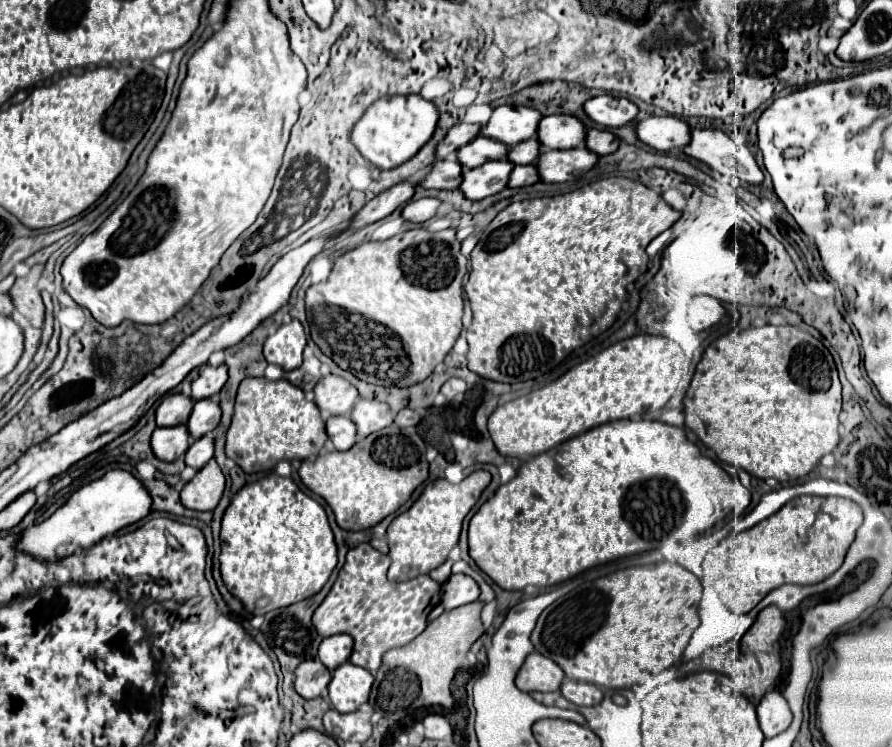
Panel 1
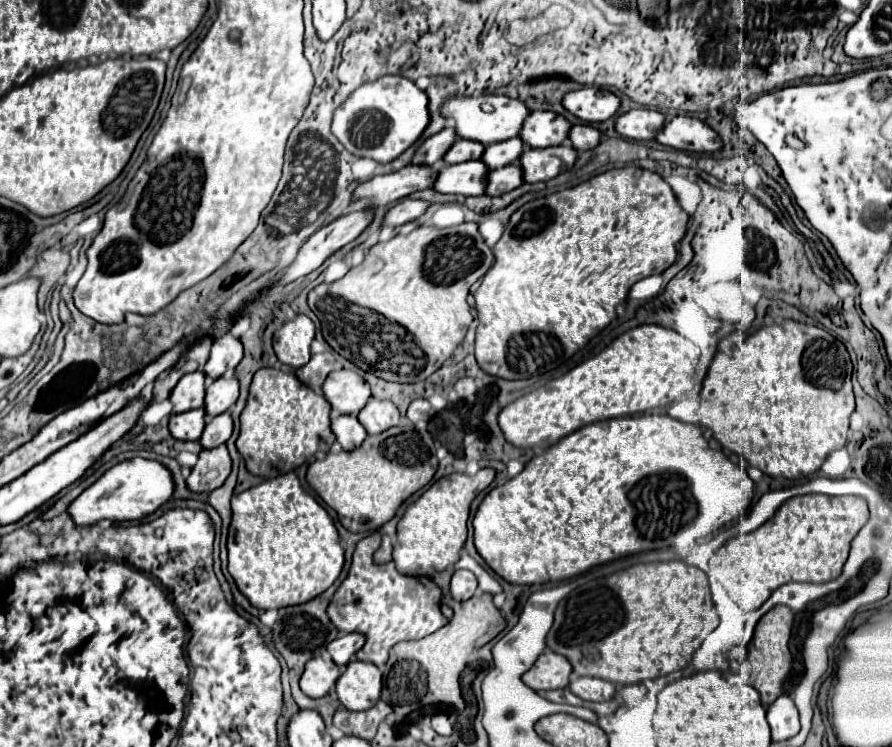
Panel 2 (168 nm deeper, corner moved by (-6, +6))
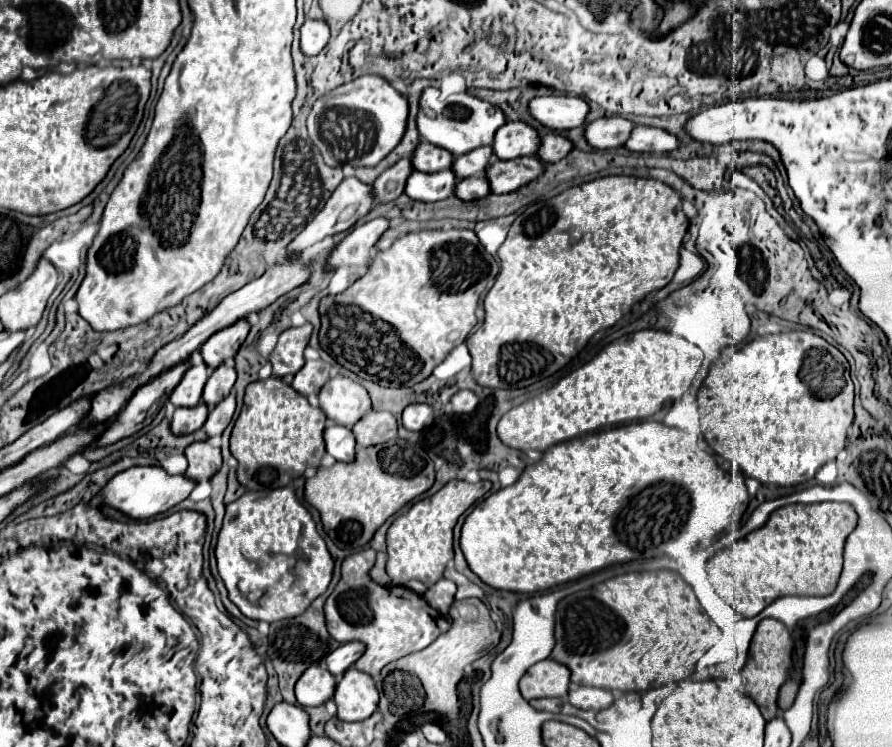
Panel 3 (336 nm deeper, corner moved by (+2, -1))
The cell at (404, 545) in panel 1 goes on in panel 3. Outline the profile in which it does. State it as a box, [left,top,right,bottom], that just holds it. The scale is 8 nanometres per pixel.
[387,481,491,585]

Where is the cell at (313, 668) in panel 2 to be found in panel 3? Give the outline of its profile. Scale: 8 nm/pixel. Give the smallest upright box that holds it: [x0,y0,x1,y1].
[295,665,335,707]

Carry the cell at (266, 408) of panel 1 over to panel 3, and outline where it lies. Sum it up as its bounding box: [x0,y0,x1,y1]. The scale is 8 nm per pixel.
[231,377,325,491]

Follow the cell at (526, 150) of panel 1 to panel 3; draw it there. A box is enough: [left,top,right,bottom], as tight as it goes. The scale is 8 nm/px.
[451,147,493,179]

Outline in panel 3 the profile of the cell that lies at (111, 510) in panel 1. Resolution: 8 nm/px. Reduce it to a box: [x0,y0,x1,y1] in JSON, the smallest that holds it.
[101,467,197,519]

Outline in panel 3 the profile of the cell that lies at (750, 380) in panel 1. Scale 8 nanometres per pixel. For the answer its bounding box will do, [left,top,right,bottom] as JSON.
[697,331,855,487]

